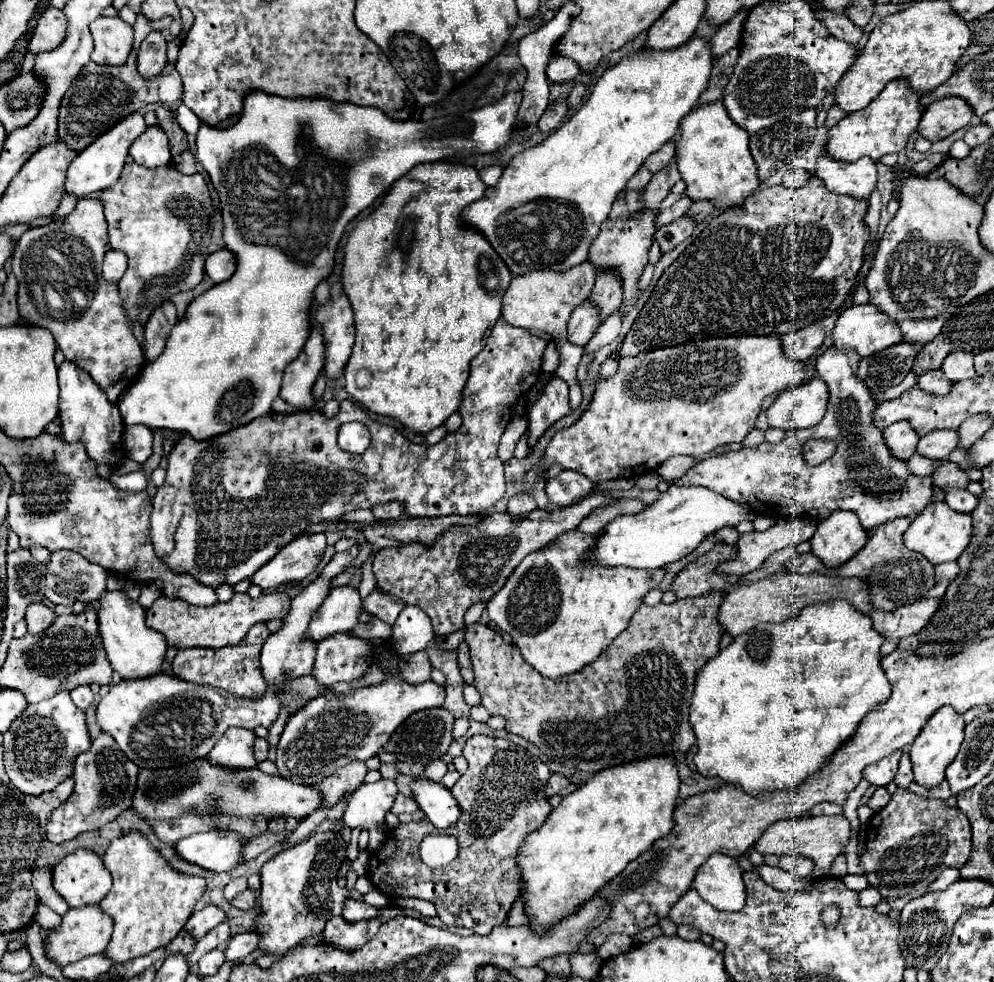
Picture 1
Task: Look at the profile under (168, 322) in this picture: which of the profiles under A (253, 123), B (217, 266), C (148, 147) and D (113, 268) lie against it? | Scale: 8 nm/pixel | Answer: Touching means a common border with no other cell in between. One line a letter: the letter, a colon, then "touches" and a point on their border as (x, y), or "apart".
A: touches (165, 343)
B: apart
C: apart
D: apart

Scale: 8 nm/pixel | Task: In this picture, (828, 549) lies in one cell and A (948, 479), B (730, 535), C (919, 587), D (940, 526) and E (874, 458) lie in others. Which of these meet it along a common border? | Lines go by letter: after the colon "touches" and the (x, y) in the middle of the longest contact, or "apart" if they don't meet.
A: apart
B: apart
C: touches (844, 562)
D: apart
E: touches (851, 512)

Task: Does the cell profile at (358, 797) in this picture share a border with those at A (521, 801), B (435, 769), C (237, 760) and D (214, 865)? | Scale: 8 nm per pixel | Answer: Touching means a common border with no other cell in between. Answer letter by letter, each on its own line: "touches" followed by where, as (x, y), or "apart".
A: touches (380, 842)
B: apart
C: apart
D: apart

